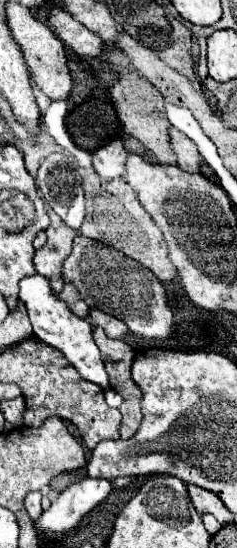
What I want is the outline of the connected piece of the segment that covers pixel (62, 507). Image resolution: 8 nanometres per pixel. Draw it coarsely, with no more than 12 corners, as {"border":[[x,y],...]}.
{"border":[[84,478],[42,512],[38,532],[68,532],[104,502],[112,480]]}

